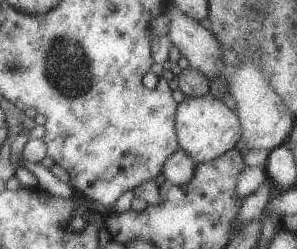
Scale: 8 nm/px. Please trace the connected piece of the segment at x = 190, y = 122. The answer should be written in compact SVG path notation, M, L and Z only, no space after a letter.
M213 91L203 97L185 98L178 103L175 129L180 149L198 164L221 157L235 148L241 139L241 125L236 111L229 109Z

